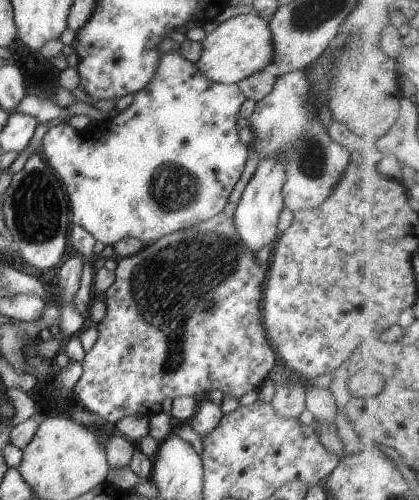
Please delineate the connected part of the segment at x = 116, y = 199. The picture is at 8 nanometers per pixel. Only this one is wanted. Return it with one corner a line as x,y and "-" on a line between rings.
173,50
169,54
161,53
158,56
155,73
152,74
151,79
143,86
143,89
134,94
133,103
123,112
117,113
111,120
104,119
99,122
94,132
77,131
65,121
47,130
40,142
39,152
63,185
72,211
70,214
71,225
85,229
95,242
100,242
104,246
111,246
123,238
138,239
144,244
149,244
151,240
157,241
173,232
196,226
216,216
223,210
231,190
243,173
244,163
248,158
249,148
241,144
237,128
235,128
238,109
245,100
246,97
239,91
236,83
223,85
206,80
201,74
198,74
193,63
184,60
179,53

